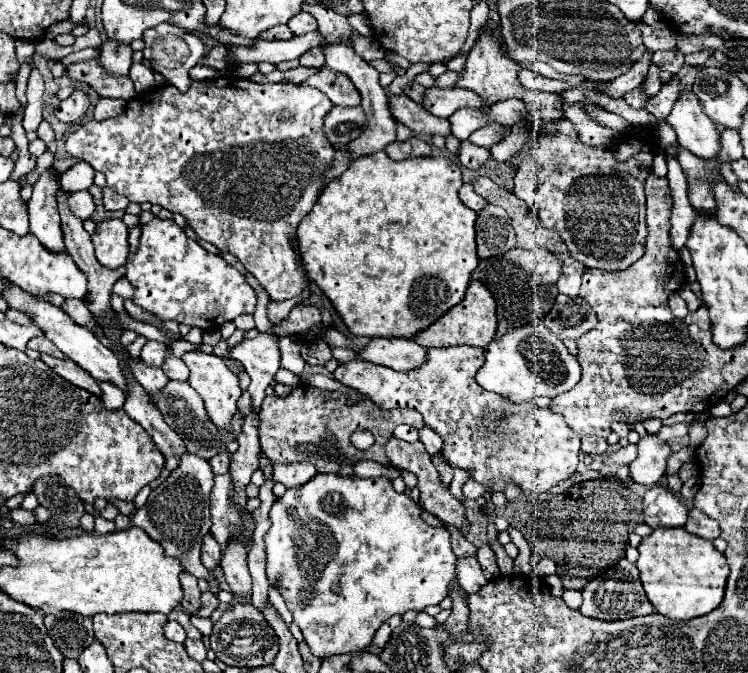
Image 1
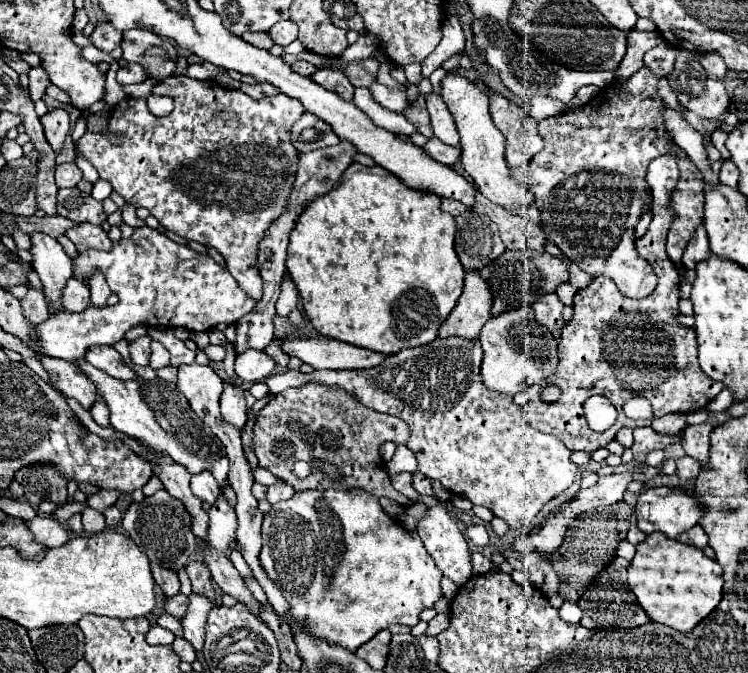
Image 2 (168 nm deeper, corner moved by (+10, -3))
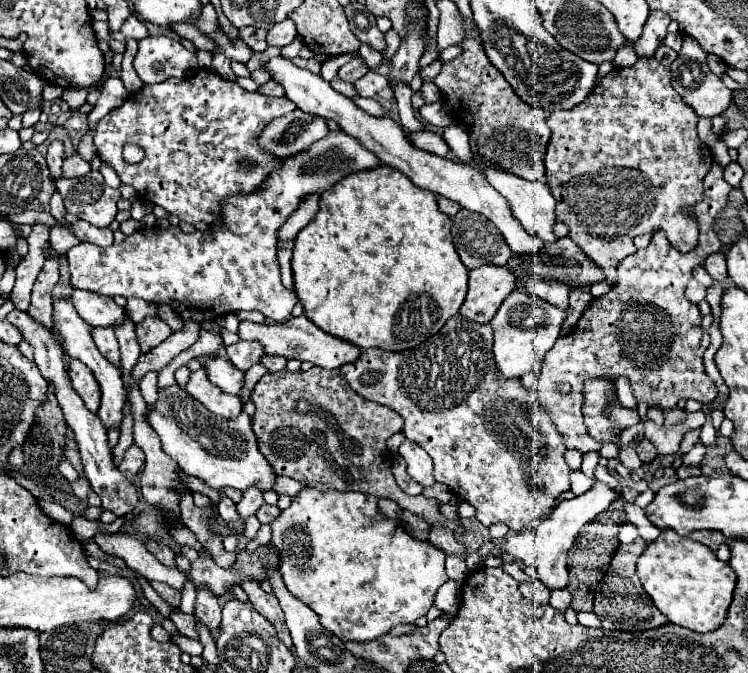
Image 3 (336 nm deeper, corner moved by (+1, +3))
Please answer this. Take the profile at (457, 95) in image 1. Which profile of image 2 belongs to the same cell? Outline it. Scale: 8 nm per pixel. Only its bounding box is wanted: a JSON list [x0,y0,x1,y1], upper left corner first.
[370,82,412,112]

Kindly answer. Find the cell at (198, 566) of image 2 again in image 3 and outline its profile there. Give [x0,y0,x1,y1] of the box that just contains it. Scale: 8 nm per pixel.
[193,588,221,638]

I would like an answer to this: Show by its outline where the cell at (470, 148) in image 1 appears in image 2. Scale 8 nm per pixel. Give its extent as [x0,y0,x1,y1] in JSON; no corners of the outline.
[424,138,462,166]

